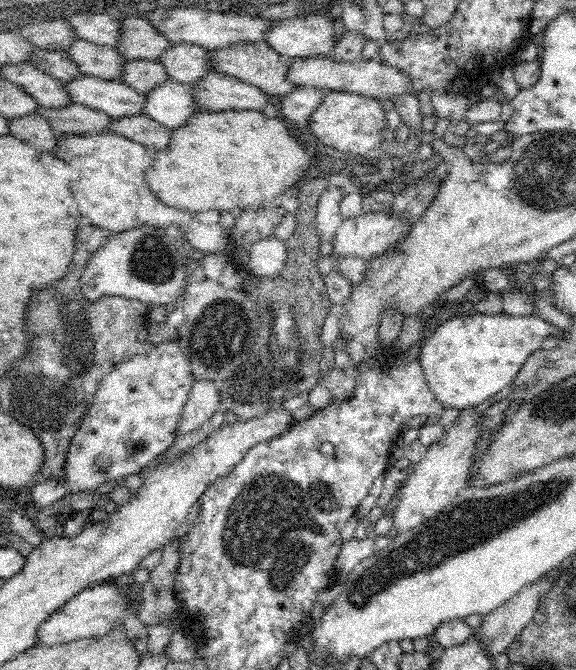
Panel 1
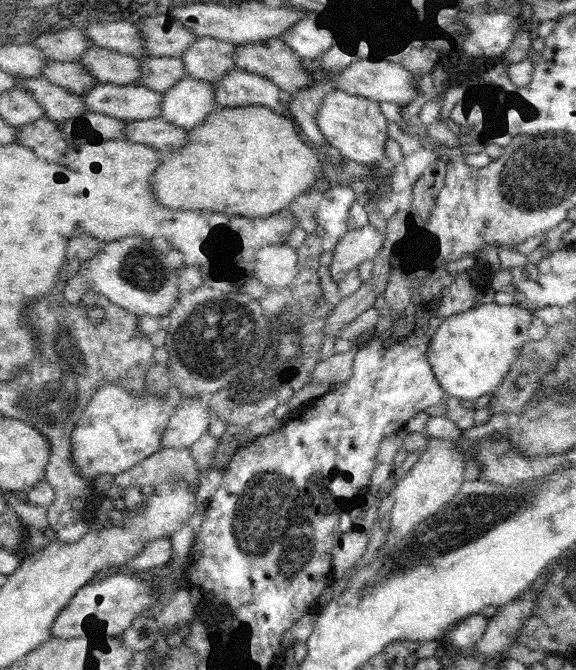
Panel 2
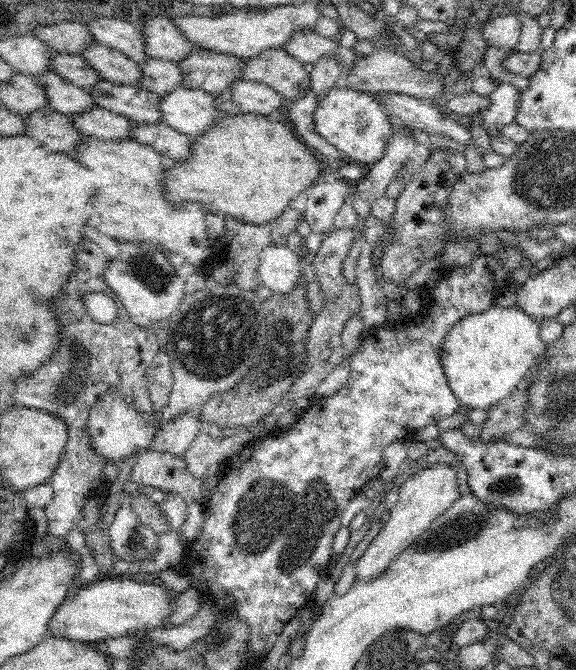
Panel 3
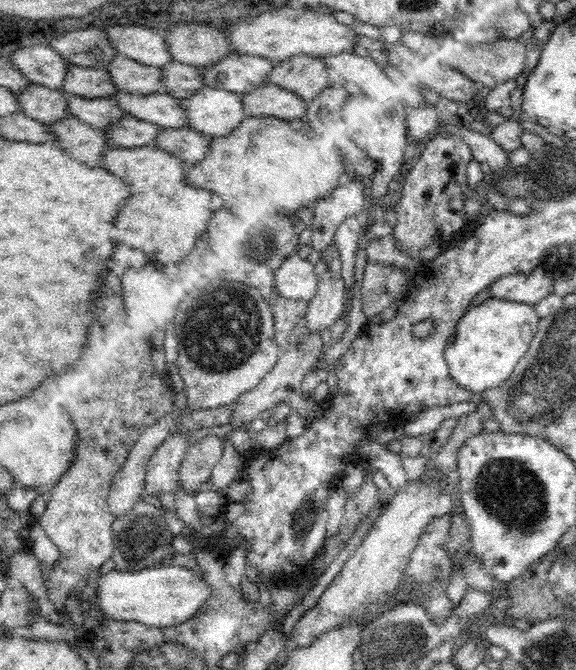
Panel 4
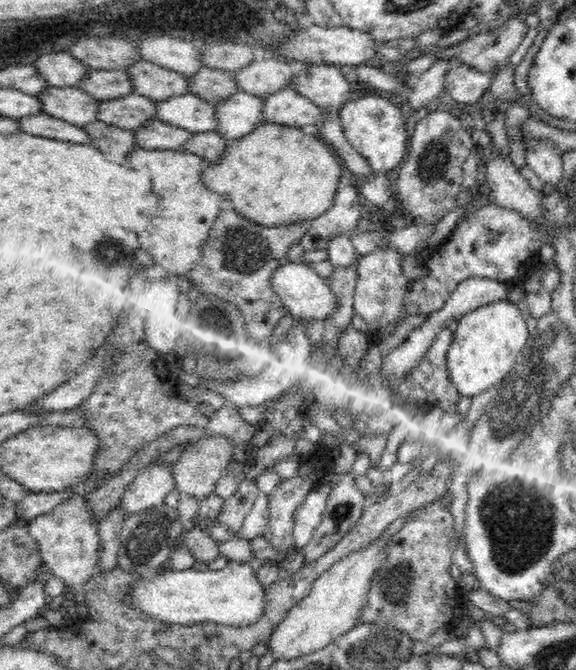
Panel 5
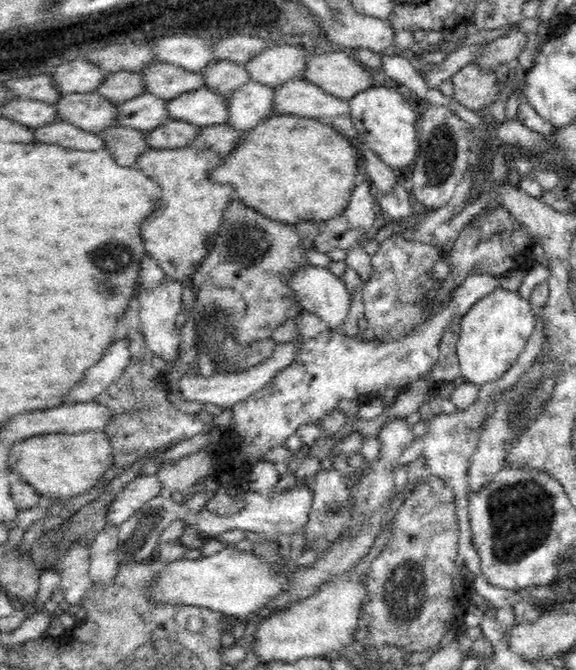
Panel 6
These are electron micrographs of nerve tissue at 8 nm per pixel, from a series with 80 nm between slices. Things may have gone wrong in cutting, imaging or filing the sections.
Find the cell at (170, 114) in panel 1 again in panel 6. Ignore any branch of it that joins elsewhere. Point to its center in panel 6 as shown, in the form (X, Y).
(252, 104)

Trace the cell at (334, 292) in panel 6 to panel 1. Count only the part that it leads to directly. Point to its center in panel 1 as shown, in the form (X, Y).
(267, 257)

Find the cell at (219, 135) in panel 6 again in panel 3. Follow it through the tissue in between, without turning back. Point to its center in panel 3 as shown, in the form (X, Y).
(166, 139)

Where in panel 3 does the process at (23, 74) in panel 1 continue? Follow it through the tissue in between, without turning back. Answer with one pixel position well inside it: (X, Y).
(67, 99)

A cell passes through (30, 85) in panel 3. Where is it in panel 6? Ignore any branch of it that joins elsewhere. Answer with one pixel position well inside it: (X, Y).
(91, 112)

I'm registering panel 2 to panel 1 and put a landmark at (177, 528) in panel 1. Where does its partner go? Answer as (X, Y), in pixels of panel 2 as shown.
(183, 526)

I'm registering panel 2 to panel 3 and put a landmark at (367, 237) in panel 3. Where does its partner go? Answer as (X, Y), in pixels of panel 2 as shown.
(375, 244)

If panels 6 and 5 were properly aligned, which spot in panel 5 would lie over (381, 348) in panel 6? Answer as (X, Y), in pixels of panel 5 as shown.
(378, 356)

